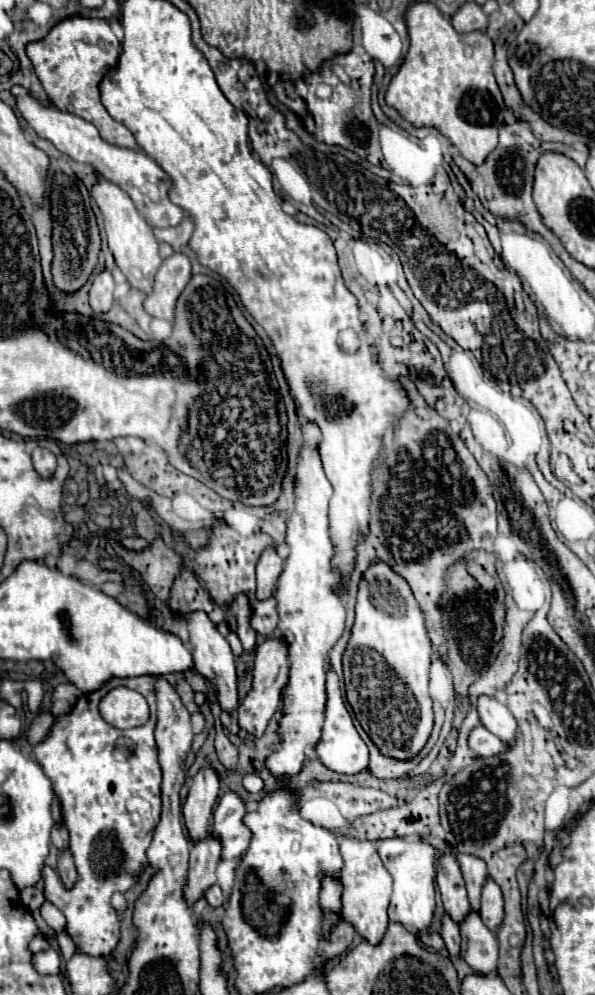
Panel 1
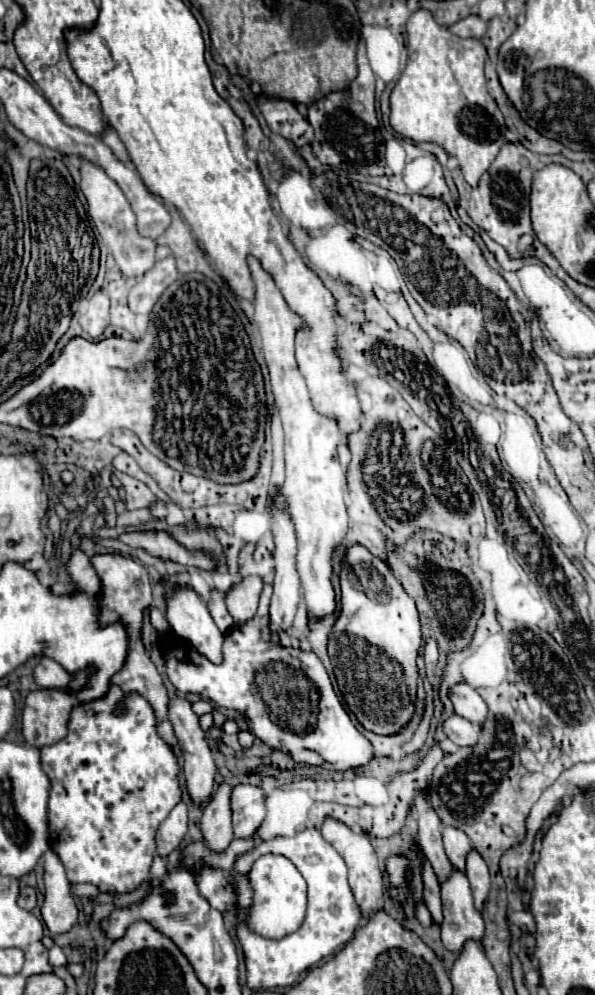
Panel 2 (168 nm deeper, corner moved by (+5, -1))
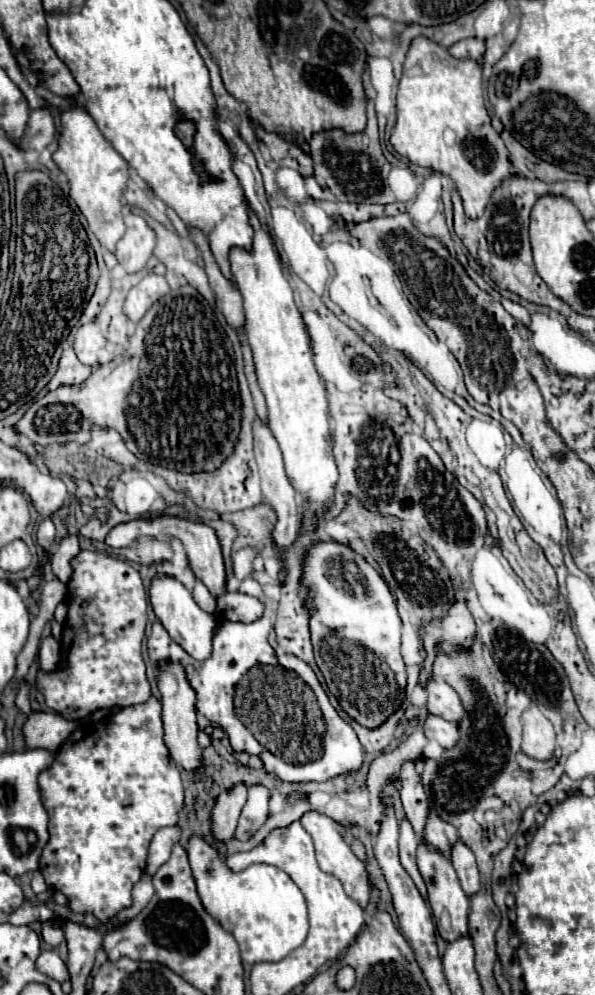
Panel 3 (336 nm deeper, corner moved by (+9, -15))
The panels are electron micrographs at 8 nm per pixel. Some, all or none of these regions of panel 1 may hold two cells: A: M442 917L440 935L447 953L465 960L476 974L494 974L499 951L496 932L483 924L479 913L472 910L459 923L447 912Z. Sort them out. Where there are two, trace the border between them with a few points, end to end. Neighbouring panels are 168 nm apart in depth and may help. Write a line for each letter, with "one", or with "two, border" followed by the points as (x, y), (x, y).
A: two, border (458, 923), (459, 940), (459, 956)

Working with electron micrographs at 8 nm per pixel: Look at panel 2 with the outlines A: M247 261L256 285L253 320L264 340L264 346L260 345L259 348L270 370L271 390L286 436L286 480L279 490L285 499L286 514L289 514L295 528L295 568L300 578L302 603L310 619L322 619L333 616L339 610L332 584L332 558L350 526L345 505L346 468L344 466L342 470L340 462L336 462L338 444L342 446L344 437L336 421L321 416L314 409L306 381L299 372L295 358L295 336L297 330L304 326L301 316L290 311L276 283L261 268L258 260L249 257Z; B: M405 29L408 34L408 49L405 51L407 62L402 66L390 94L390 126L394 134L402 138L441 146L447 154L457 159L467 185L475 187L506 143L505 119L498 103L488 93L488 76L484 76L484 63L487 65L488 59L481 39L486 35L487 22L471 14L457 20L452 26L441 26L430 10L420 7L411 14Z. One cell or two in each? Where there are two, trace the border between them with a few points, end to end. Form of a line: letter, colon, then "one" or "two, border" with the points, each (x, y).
A: one
B: two, border (449, 27), (452, 33), (460, 37), (477, 37), (480, 39)

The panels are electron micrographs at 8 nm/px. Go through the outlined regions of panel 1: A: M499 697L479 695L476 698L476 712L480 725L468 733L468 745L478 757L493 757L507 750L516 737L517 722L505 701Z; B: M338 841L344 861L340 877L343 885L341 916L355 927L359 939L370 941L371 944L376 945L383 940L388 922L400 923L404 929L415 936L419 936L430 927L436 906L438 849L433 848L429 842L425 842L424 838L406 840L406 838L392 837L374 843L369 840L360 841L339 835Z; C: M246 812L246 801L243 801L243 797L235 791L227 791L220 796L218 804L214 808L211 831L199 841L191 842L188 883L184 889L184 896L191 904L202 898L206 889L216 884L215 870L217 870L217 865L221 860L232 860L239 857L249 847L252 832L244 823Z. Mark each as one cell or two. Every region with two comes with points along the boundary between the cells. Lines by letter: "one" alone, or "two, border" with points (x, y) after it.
A: two, border (480, 725), (490, 730), (507, 744)
B: two, border (377, 843), (376, 850), (378, 856), (391, 877), (391, 892), (387, 908), (388, 921)
C: two, border (211, 831), (221, 839), (222, 859)

